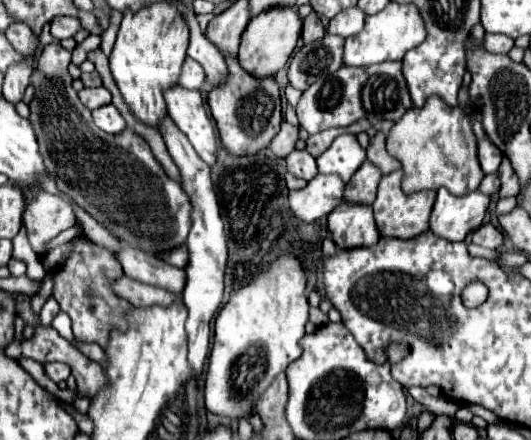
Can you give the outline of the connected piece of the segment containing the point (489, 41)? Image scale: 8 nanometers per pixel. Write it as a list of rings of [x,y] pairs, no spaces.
[[[486,33],[484,35],[484,47],[490,53],[508,53],[514,47],[514,39],[508,35],[494,35],[494,33]]]

